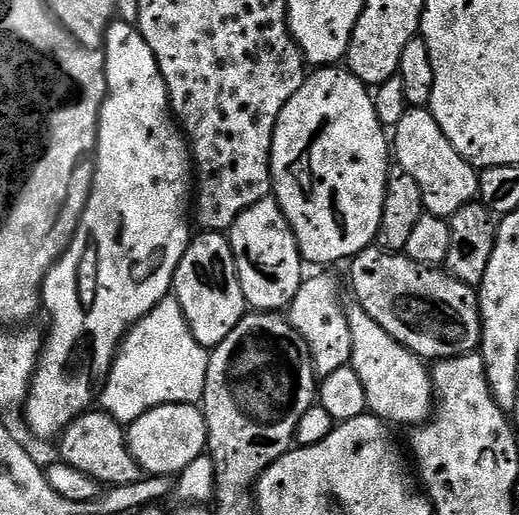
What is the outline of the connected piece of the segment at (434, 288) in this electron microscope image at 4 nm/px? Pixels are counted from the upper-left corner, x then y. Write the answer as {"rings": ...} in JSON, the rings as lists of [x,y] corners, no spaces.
{"rings":[[[370,248],[359,252],[351,259],[349,270],[349,278],[353,281],[353,294],[356,305],[363,308],[363,312],[367,312],[367,316],[371,316],[371,320],[375,320],[375,324],[379,324],[379,328],[383,328],[383,332],[387,332],[401,346],[405,346],[412,354],[416,354],[422,360],[440,360],[443,358],[458,358],[464,354],[472,354],[481,345],[481,303],[479,294],[474,287],[463,284],[459,280],[455,280],[448,274],[437,268],[426,268],[417,262],[413,262],[410,258],[402,256],[397,252],[386,252],[380,248]]]}

